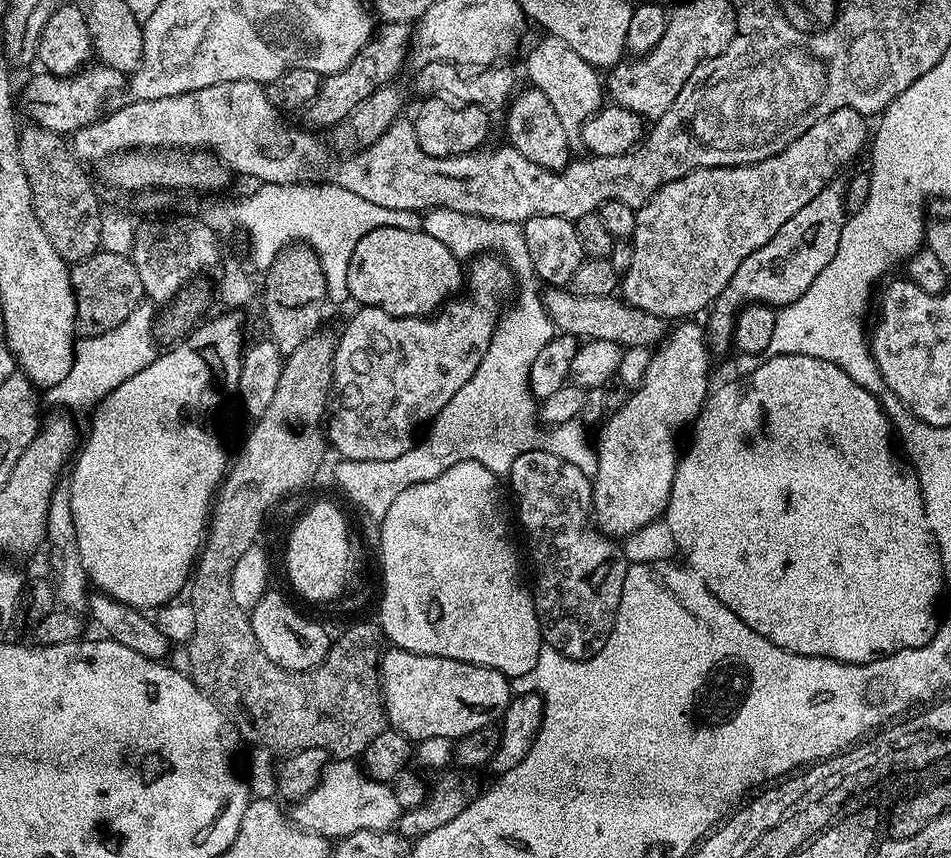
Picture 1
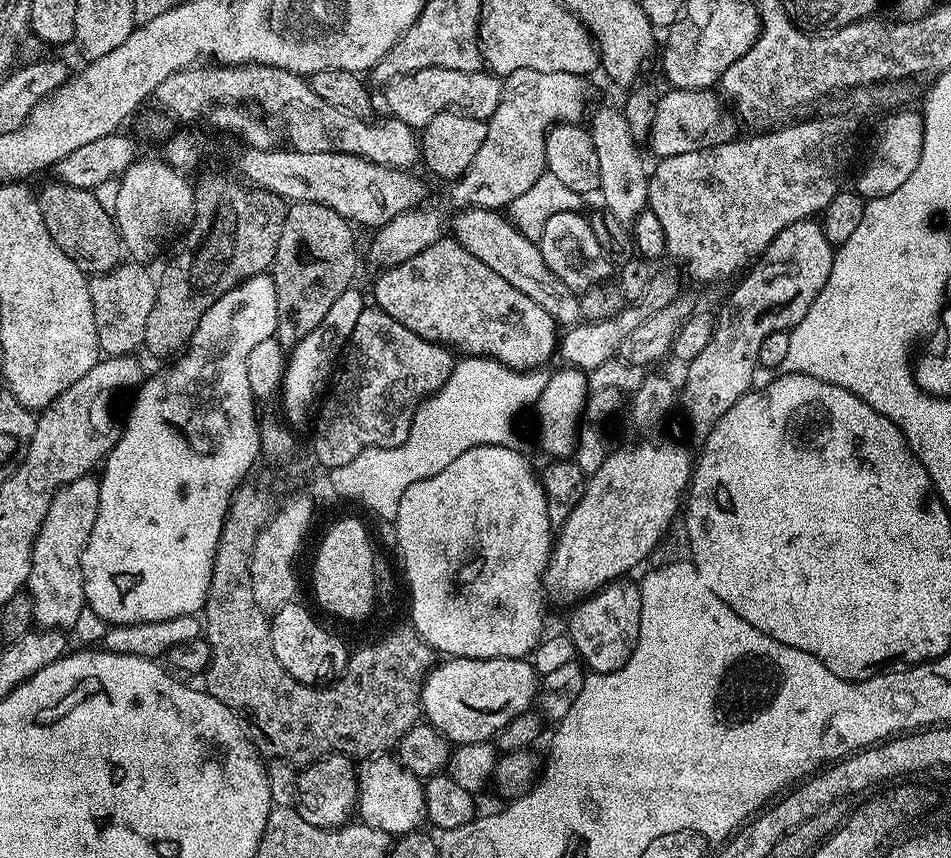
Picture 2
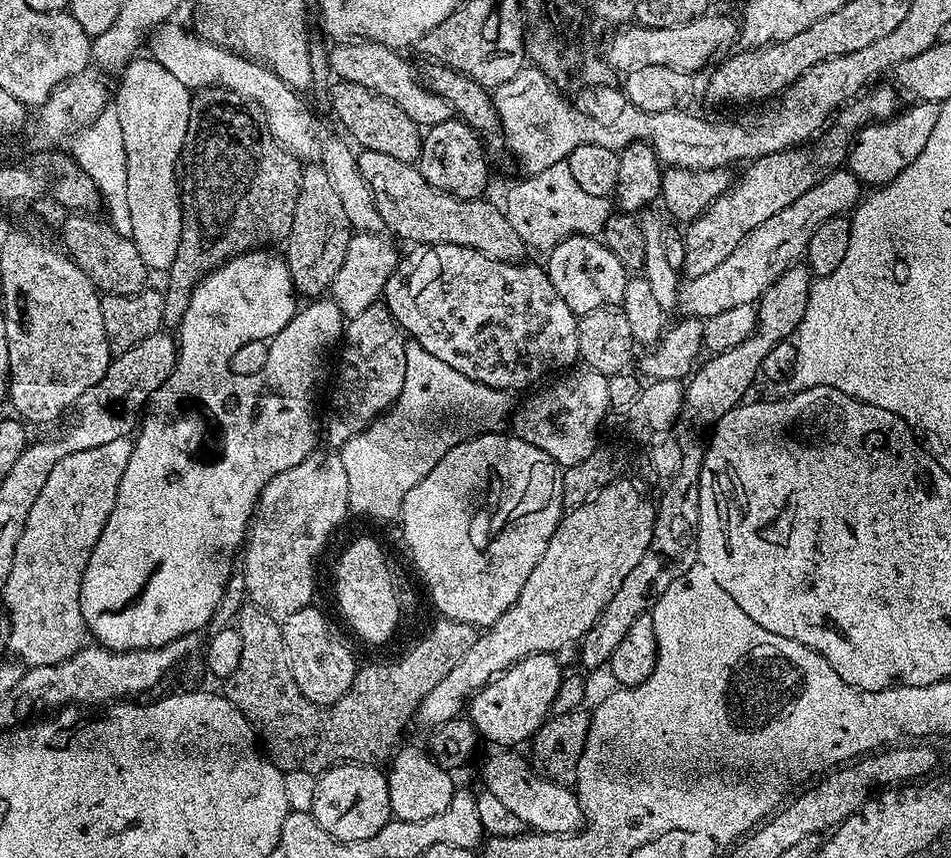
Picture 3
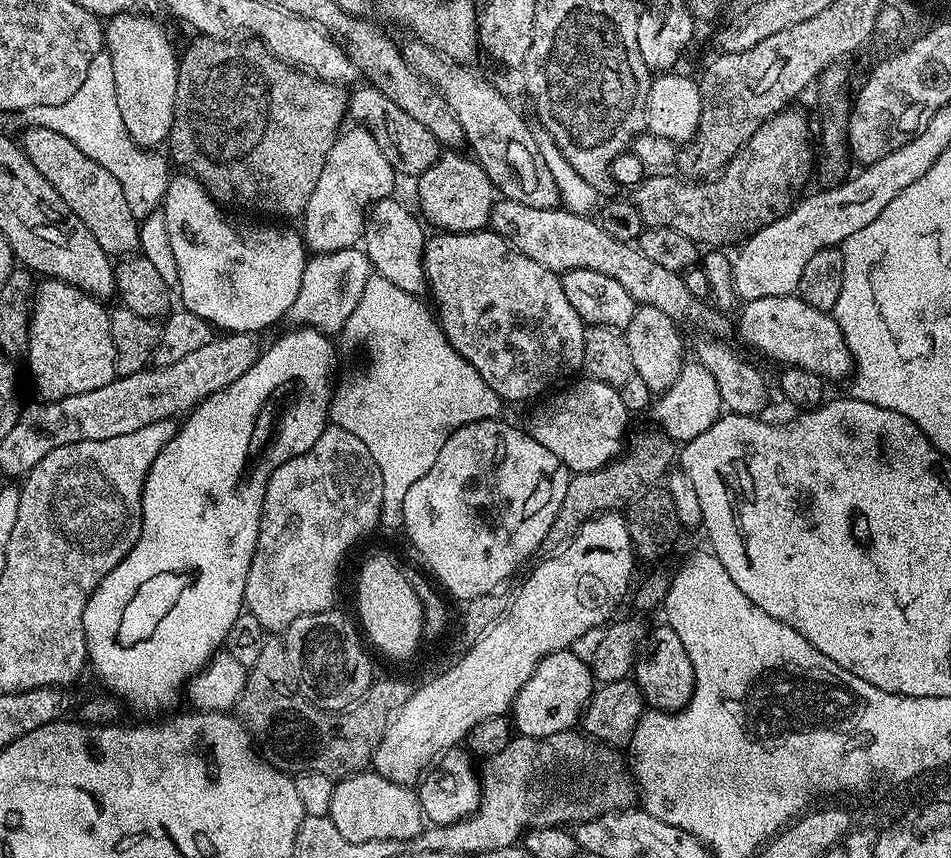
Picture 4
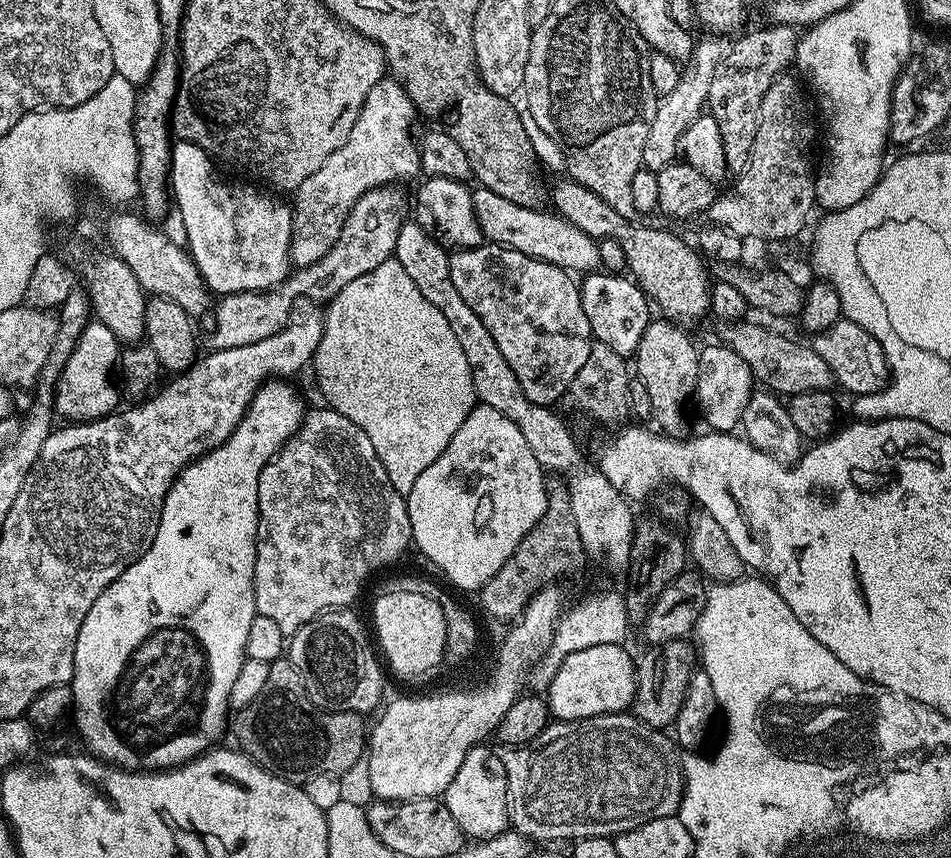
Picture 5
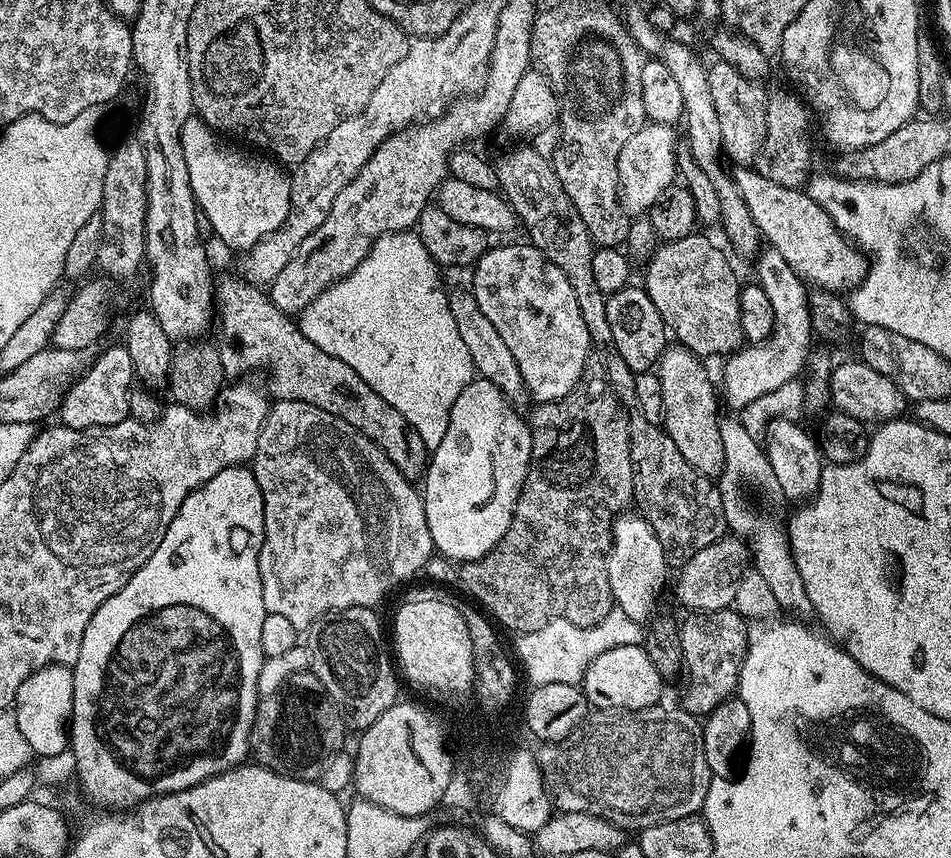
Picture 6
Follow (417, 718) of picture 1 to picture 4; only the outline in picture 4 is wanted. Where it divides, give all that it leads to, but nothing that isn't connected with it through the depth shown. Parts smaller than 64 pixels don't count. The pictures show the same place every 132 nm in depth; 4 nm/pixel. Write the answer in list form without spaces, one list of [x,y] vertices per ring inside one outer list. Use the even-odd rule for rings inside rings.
[[[565,650],[555,652],[545,658],[534,670],[534,674],[522,686],[516,700],[510,709],[510,720],[515,731],[521,736],[549,736],[575,729],[581,723],[584,709],[588,707],[588,700],[594,695],[594,673],[589,661],[575,656],[575,651]]]

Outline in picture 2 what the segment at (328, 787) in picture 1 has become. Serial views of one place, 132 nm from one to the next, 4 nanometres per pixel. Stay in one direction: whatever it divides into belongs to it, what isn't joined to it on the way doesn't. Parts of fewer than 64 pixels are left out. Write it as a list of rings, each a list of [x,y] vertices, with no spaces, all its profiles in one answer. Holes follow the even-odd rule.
[[[381,754],[363,759],[357,769],[356,812],[361,823],[391,836],[417,831],[427,819],[423,785],[423,781],[410,774],[393,755]]]

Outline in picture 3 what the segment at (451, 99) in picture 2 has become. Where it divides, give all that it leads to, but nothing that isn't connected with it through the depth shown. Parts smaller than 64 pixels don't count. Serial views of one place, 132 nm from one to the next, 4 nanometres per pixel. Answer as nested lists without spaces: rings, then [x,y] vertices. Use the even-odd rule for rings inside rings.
[[[353,38],[347,42],[337,43],[331,49],[331,68],[339,79],[346,82],[358,82],[358,86],[366,86],[373,96],[381,96],[393,100],[421,129],[427,130],[438,122],[453,119],[454,113],[446,98],[434,95],[423,79],[412,69],[408,60],[403,60],[401,53],[394,48],[376,44],[372,40]]]

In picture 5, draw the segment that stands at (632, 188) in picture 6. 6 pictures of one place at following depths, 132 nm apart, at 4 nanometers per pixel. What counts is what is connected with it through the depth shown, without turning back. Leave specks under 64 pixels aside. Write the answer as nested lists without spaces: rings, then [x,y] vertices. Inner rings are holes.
[[[708,34],[705,40],[695,45],[690,59],[680,73],[678,86],[670,90],[670,94],[659,97],[654,118],[648,124],[648,137],[644,143],[642,164],[645,169],[659,170],[666,164],[671,164],[678,156],[680,135],[690,126],[694,118],[698,118],[705,111],[710,82],[714,82],[716,67],[723,62],[728,53],[730,44],[723,35]]]

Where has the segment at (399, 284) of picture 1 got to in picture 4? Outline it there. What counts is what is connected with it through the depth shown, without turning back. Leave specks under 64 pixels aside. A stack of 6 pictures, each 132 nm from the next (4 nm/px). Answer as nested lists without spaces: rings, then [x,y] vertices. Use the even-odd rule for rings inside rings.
[[[441,231],[427,241],[424,250],[424,267],[427,283],[436,284],[436,296],[440,299],[438,319],[446,338],[454,350],[482,374],[482,378],[500,395],[501,401],[532,400],[540,396],[555,380],[580,372],[584,366],[584,319],[566,298],[560,276],[546,266],[526,258],[509,240],[503,240],[497,232]]]

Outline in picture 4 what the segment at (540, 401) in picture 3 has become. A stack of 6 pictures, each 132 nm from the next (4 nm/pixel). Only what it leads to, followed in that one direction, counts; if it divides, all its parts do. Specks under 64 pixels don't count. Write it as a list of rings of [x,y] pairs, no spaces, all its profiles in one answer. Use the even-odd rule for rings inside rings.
[[[591,378],[583,379],[557,398],[557,408],[552,413],[538,413],[530,427],[531,436],[542,442],[542,446],[557,456],[561,465],[572,474],[598,470],[617,459],[625,451],[624,435],[628,432],[630,420],[626,406],[622,406],[617,385]]]

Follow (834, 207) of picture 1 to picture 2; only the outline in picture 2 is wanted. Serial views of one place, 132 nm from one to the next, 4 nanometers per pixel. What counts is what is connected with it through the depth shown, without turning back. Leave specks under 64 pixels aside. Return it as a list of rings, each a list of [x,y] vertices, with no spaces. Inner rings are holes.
[[[812,218],[799,220],[779,232],[755,263],[739,277],[740,285],[725,298],[720,313],[715,313],[716,325],[710,342],[704,347],[702,354],[698,354],[698,358],[687,361],[686,364],[688,373],[684,376],[684,388],[682,384],[682,408],[684,404],[684,416],[688,419],[688,428],[696,442],[703,442],[707,438],[710,430],[714,430],[718,418],[722,418],[722,414],[726,414],[726,410],[730,410],[730,406],[734,406],[738,398],[753,391],[752,379],[758,373],[762,342],[766,342],[766,338],[770,338],[770,334],[775,332],[788,332],[798,326],[802,318],[806,318],[814,298],[818,298],[822,286],[826,286],[830,278],[833,255],[834,247],[827,240],[822,224]]]

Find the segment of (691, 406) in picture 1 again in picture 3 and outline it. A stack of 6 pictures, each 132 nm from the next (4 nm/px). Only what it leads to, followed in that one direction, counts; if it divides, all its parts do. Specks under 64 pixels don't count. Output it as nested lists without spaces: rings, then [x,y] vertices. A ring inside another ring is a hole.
[[[628,478],[616,480],[582,506],[565,511],[550,538],[550,546],[546,546],[546,554],[530,570],[530,578],[526,578],[526,586],[522,586],[514,606],[491,628],[477,635],[466,658],[426,694],[418,720],[435,726],[457,719],[480,689],[522,658],[536,652],[556,654],[559,648],[583,640],[606,602],[614,598],[614,590],[622,586],[626,574],[646,554],[655,521],[653,501],[648,501]]]

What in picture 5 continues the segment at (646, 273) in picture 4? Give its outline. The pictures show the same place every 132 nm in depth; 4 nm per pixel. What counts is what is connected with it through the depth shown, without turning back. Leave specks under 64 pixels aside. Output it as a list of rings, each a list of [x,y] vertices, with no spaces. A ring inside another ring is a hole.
[[[477,187],[473,191],[472,201],[485,241],[500,244],[504,248],[513,248],[542,262],[550,262],[572,274],[591,274],[601,267],[597,241],[559,214],[550,210],[518,206],[518,202],[510,202],[510,198],[502,198],[502,194],[494,194],[494,190],[489,188]],[[732,322],[724,332],[723,343],[734,349],[743,360],[752,367],[752,375],[760,380],[765,389],[784,398],[791,398],[803,392],[818,392],[833,387],[832,371],[820,355],[814,351],[811,343],[799,344],[796,340],[787,340],[760,324]]]

